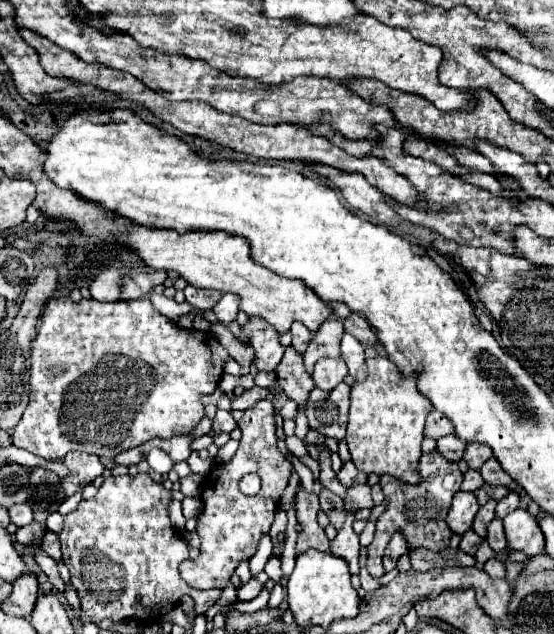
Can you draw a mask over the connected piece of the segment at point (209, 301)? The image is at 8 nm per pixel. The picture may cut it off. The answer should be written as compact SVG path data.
M188 285L184 289L184 295L186 295L186 301L196 307L196 309L212 309L218 299L222 297L220 291L214 291L214 289L198 289L194 285Z

